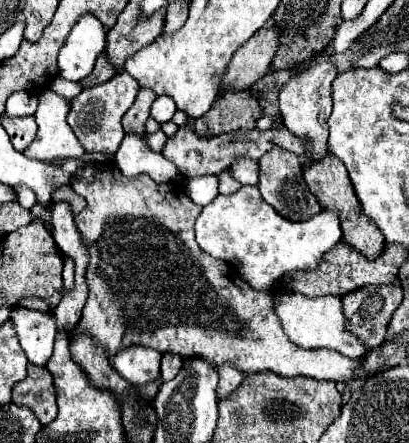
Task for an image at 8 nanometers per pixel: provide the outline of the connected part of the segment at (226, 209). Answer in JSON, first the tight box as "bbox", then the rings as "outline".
{"bbox":[195,186,341,292],"outline":[[[241,186],[229,196],[219,194],[201,210],[195,232],[197,244],[207,254],[235,264],[239,276],[259,292],[271,292],[271,288],[289,272],[315,270],[323,260],[323,254],[341,240],[337,212],[323,210],[307,222],[293,222],[281,218],[275,208],[261,198],[257,186]]]}

